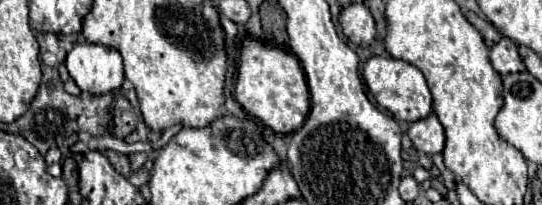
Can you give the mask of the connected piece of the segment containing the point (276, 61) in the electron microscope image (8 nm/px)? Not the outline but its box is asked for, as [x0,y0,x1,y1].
[234,36,310,134]

